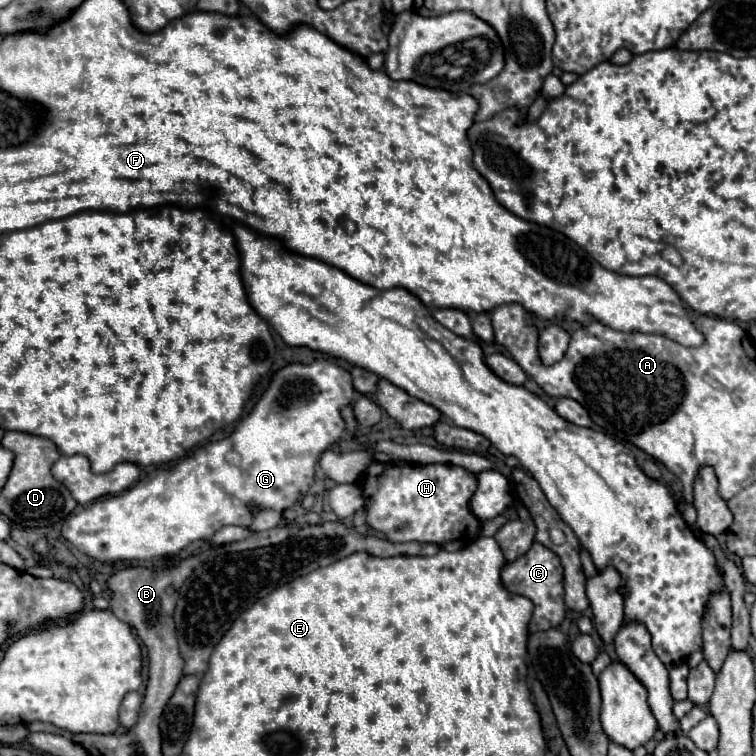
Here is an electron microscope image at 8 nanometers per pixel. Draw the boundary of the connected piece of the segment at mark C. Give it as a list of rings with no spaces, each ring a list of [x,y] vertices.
[[[534,542],[534,546],[520,556],[518,560],[506,564],[502,568],[502,582],[512,594],[526,596],[534,604],[534,612],[530,618],[530,632],[540,632],[548,628],[558,627],[565,619],[567,608],[564,602],[564,574],[560,558],[548,550],[546,546]]]

